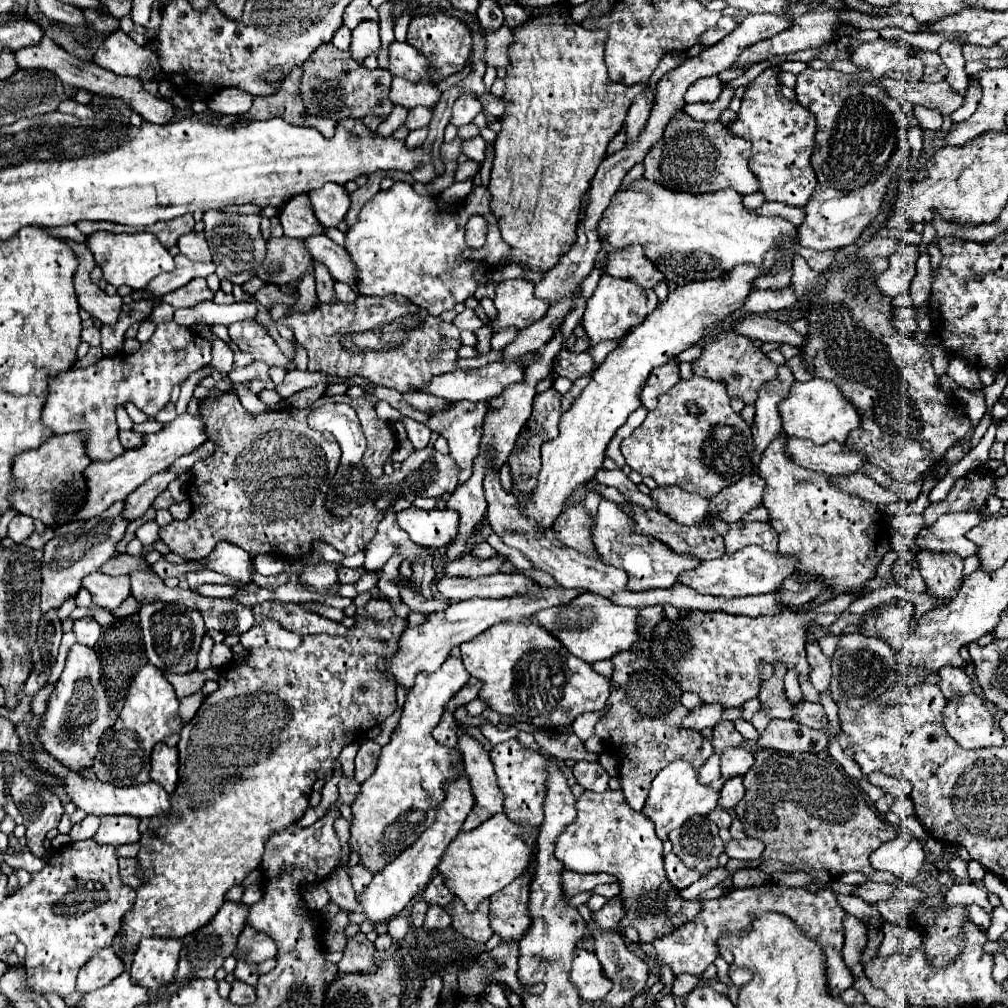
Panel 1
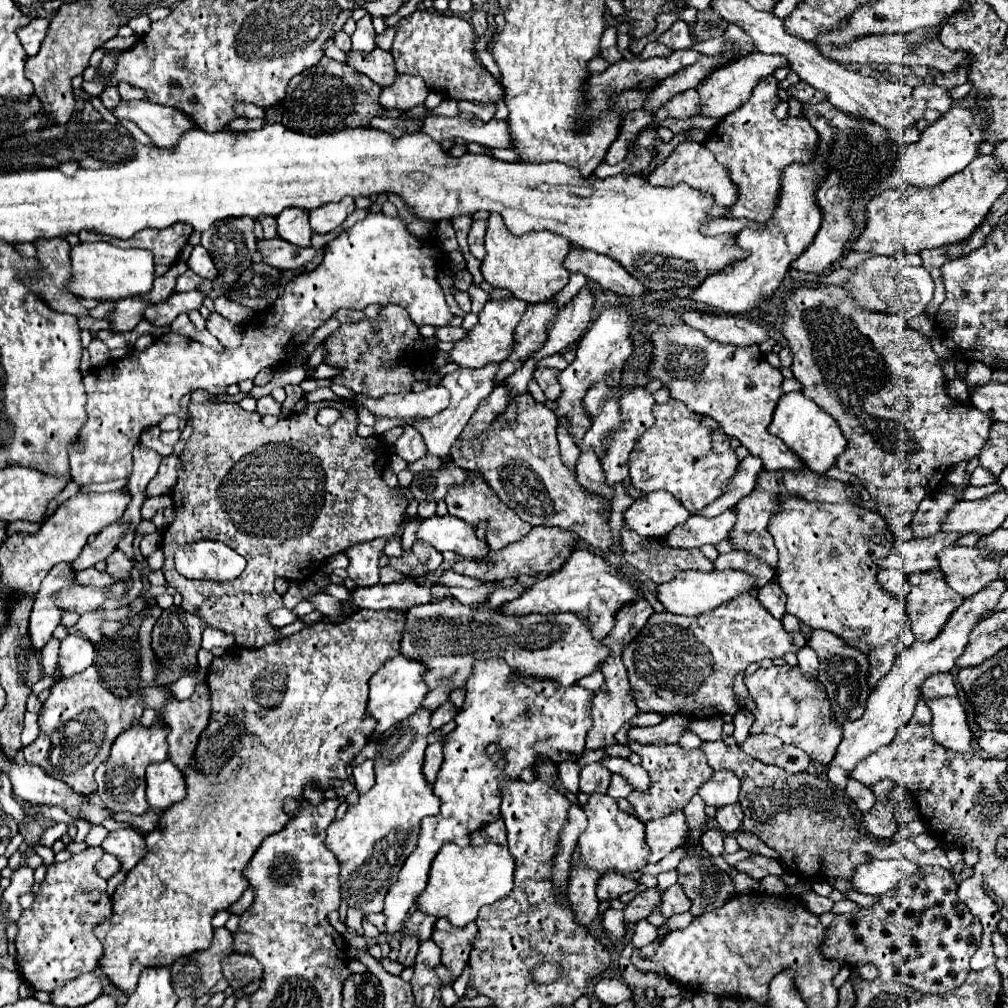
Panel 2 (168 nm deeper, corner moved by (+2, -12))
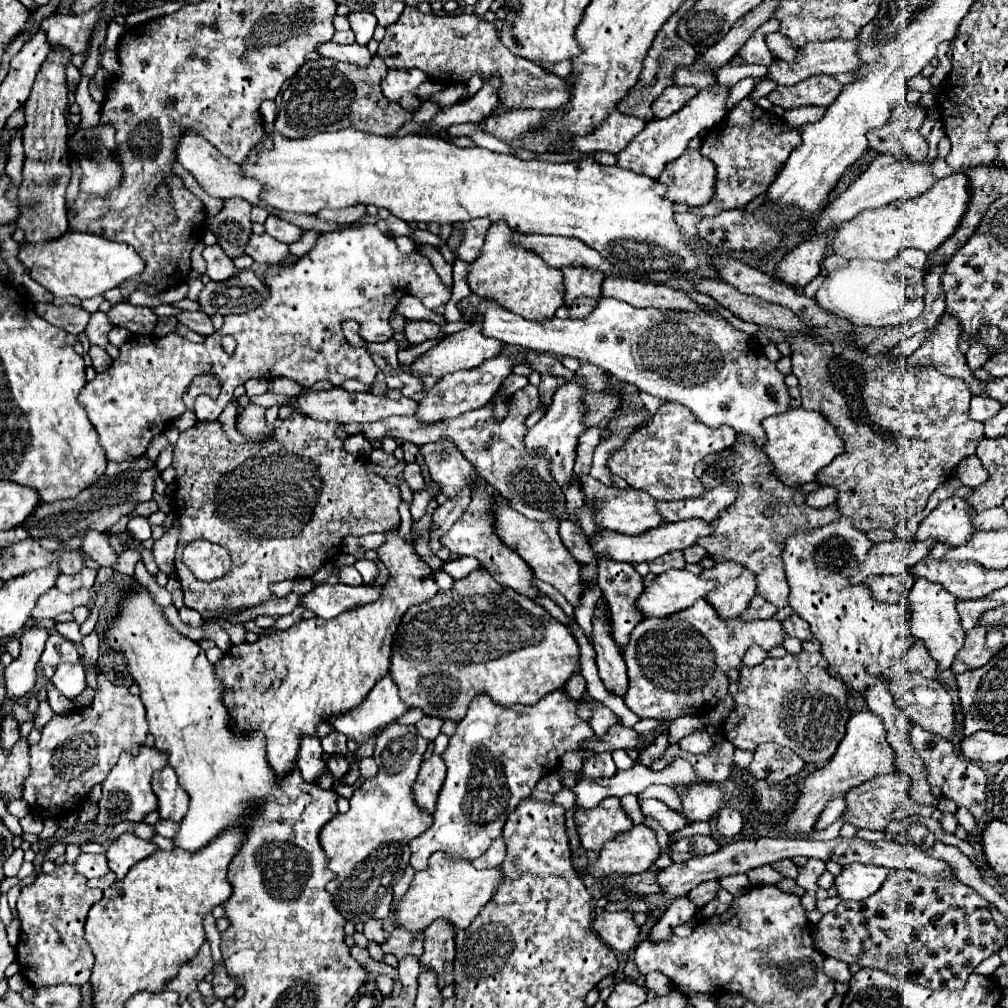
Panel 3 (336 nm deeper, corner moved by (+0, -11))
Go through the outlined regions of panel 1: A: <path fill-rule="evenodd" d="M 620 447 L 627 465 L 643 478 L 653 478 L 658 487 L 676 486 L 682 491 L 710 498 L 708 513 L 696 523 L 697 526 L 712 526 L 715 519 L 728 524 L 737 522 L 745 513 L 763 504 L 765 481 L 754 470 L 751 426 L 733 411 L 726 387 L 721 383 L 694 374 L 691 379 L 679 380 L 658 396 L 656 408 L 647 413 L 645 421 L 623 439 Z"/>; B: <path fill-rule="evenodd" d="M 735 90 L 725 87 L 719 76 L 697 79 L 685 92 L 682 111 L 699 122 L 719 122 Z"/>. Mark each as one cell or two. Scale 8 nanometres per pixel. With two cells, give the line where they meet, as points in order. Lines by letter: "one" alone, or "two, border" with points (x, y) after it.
A: two, border (754, 472), (746, 474), (733, 484), (725, 486), (710, 498)
B: two, border (725, 87), (710, 102), (683, 103)

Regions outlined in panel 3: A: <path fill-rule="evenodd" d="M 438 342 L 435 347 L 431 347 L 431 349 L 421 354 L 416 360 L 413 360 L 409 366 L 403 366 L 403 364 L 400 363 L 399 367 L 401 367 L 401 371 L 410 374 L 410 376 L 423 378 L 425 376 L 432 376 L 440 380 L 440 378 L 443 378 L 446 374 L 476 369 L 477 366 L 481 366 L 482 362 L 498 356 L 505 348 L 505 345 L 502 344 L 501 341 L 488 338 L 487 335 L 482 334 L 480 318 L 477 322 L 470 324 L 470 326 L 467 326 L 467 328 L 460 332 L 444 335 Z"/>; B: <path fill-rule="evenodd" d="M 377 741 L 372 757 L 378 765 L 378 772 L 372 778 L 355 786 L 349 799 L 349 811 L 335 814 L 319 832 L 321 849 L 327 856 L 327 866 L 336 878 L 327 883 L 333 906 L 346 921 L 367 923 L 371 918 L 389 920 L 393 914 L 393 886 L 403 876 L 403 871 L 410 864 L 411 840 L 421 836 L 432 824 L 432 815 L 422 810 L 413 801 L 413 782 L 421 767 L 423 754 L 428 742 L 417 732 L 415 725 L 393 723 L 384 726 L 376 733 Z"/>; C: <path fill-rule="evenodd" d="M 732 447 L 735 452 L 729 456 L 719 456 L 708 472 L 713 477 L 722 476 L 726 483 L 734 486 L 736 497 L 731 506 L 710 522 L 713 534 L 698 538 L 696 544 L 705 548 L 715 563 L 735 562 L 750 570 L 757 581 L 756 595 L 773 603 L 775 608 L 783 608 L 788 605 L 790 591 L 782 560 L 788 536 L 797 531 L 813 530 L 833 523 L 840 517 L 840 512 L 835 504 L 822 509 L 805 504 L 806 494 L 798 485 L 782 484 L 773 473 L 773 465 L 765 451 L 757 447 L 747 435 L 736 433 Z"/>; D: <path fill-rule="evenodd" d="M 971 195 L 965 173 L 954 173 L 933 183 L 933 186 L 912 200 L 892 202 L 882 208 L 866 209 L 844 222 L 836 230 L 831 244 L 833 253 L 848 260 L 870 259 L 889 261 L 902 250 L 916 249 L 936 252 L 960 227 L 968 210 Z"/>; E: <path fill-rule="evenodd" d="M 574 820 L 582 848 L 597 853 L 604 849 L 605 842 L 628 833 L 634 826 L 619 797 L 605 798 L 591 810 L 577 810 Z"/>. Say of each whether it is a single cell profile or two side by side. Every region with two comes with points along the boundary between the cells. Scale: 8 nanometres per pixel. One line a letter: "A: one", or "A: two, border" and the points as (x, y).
A: one
B: one
C: one
D: one
E: one

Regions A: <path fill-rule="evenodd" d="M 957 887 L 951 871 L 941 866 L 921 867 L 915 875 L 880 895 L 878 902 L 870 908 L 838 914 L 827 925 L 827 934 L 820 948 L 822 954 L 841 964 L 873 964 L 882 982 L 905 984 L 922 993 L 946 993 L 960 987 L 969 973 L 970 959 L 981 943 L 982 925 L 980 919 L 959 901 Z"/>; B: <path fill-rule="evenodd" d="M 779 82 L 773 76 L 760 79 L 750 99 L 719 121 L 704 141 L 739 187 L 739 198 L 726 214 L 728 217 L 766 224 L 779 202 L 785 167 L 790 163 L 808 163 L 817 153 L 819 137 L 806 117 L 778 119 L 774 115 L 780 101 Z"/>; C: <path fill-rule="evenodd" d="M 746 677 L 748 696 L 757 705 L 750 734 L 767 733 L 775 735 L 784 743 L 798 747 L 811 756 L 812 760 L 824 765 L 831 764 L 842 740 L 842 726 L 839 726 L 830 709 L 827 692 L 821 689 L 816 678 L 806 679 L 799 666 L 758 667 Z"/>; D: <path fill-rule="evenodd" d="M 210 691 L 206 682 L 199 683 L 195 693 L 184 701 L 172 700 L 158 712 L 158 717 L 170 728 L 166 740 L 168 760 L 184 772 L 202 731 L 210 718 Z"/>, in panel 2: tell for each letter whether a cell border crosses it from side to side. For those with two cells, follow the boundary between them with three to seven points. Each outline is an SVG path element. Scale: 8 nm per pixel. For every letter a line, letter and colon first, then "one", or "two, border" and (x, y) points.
A: one
B: one
C: one
D: one

